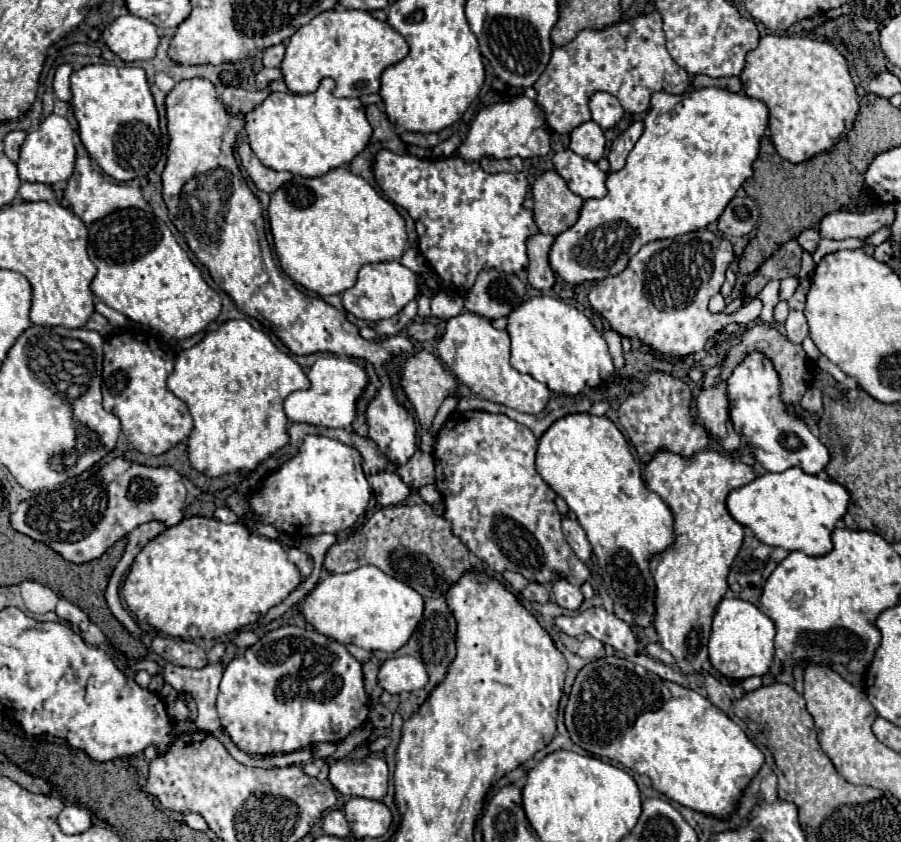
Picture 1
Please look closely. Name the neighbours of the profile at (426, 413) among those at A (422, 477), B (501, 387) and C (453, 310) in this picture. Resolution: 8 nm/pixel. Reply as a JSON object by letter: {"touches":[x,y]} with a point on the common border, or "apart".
{"A":{"touches":[424,451]},"B":{"touches":[448,369]},"C":"apart"}

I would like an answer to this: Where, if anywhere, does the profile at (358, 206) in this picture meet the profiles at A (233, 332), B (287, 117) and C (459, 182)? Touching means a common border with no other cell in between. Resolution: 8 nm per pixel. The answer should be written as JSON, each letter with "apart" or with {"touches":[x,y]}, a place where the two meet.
{"A":"apart","B":{"touches":[319,176]},"C":{"touches":[385,195]}}

